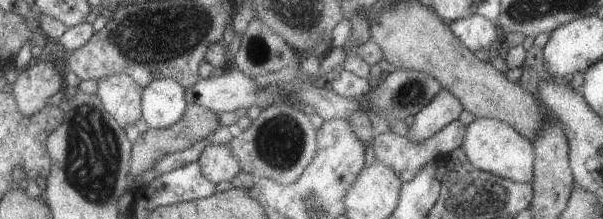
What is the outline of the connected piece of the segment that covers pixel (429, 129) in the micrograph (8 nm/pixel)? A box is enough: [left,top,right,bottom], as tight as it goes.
[407,89,463,141]

